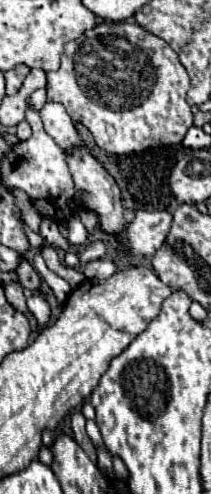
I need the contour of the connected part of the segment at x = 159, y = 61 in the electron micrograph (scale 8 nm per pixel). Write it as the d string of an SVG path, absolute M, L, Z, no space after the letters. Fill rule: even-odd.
M104 21L80 39L68 41L62 53L62 65L58 71L48 75L48 101L60 101L74 121L86 125L96 145L108 153L126 155L144 151L154 145L176 145L182 143L186 131L192 127L192 111L186 103L190 89L190 77L182 67L172 47L142 29L138 23L128 21Z

